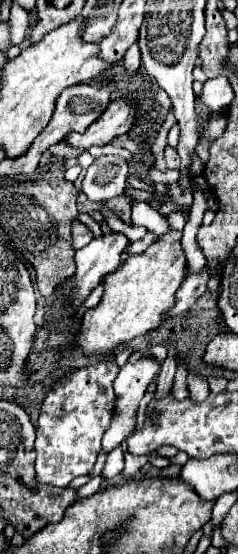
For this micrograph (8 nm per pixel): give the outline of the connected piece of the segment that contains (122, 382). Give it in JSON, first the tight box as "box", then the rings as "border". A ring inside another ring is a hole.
{"box":[102,358,160,452],"border":[[[140,358],[134,364],[126,364],[116,380],[114,380],[114,392],[116,392],[116,412],[112,418],[110,428],[104,434],[102,440],[102,448],[106,452],[110,452],[112,448],[116,448],[118,444],[122,444],[122,440],[134,430],[136,426],[136,408],[142,400],[142,396],[146,394],[148,384],[152,382],[152,378],[158,374],[160,364],[158,360],[150,360],[150,358]]]}

